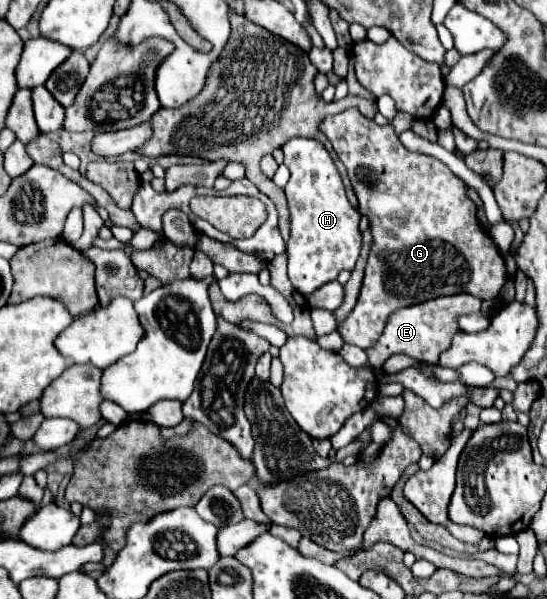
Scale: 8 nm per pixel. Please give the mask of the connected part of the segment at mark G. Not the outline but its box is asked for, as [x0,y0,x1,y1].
[318,109,508,349]

